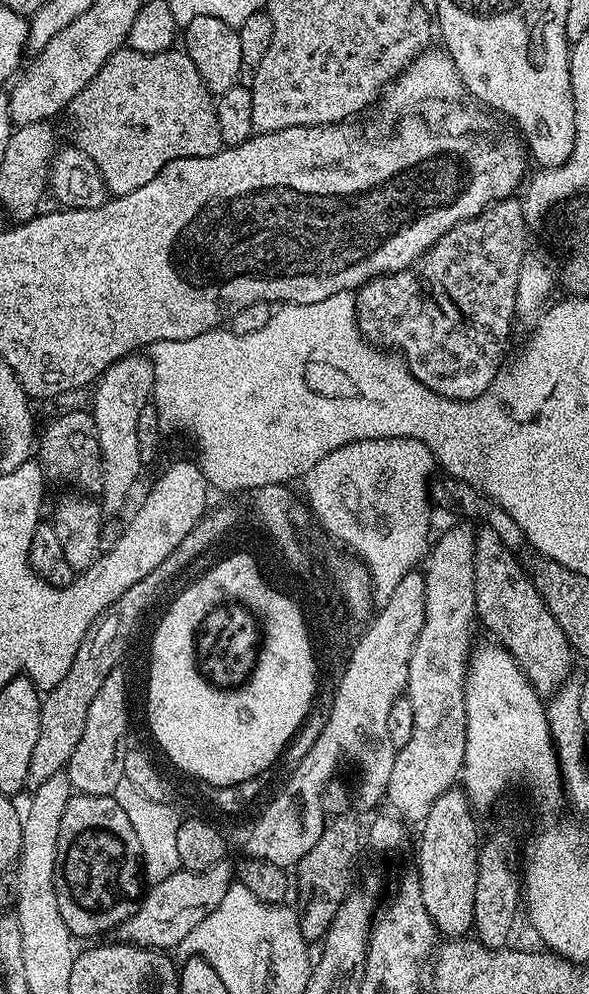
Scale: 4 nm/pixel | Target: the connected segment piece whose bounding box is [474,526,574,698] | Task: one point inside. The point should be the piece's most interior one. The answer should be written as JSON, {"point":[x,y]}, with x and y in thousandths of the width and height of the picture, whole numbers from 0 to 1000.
{"point":[861,606]}

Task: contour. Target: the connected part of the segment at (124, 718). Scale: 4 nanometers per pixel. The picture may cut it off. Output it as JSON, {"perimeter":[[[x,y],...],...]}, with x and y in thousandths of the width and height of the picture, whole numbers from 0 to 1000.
{"perimeter":[[[200,670],[180,678],[180,686],[160,698],[153,714],[146,718],[146,731],[139,733],[139,743],[126,753],[126,759],[110,773],[110,781],[124,796],[148,801],[192,800],[200,787],[211,784],[207,752],[211,735],[217,732],[217,684],[211,681],[209,671]]]}

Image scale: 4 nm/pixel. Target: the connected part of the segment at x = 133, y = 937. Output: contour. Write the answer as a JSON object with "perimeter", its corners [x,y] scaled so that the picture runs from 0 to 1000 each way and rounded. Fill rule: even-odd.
{"perimeter":[[[375,867],[353,873],[348,877],[302,876],[289,879],[275,887],[256,890],[243,898],[238,913],[200,935],[202,945],[214,950],[233,950],[236,954],[292,956],[377,907],[377,899],[397,887],[397,873],[387,867]],[[292,954],[292,955],[285,955]]]}

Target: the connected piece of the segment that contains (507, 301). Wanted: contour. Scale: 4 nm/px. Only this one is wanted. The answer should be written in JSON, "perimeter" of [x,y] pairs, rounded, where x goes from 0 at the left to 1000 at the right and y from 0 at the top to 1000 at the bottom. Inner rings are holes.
{"perimeter":[[[883,199],[847,201],[818,211],[818,215],[771,227],[689,272],[638,278],[608,291],[604,326],[611,335],[626,346],[677,355],[703,380],[745,398],[761,402],[810,402],[852,374],[849,365],[876,322],[879,272],[886,272],[890,255],[900,249],[896,232],[900,226]]]}

